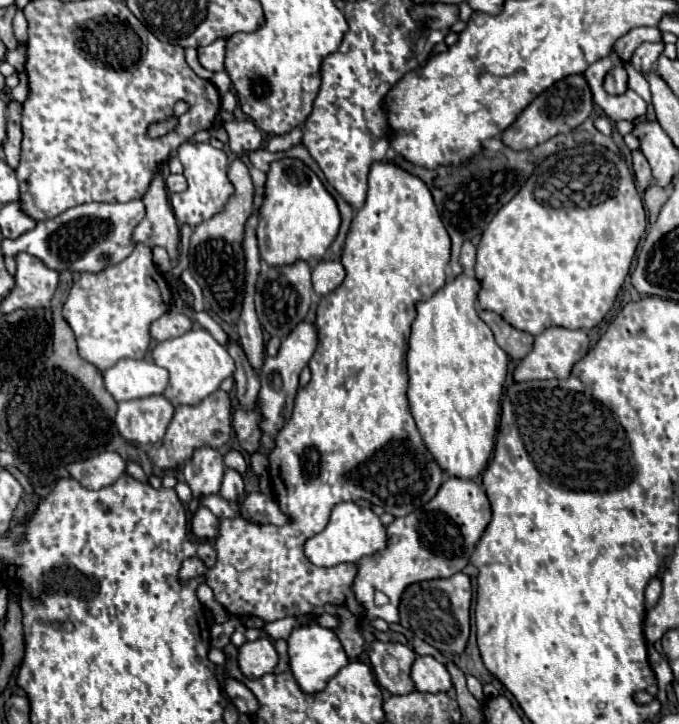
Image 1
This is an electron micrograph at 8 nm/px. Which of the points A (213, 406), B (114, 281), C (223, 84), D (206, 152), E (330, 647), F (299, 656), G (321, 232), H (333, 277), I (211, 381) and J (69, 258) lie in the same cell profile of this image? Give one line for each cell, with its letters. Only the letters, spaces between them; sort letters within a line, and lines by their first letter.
A
B
C
D
E F
G
H
I
J

